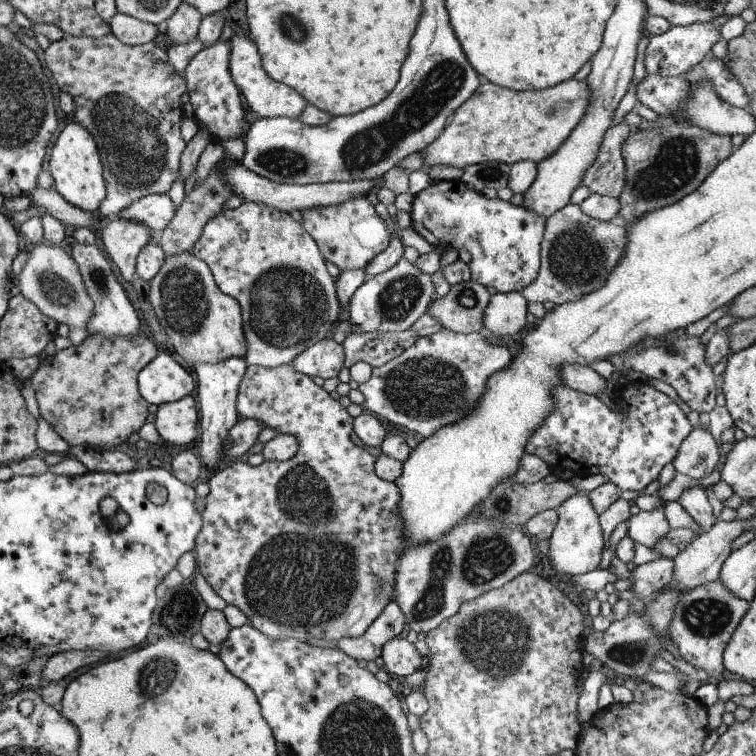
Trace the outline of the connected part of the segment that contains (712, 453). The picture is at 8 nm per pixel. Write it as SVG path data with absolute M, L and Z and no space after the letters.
M701 426L692 428L681 441L672 465L693 480L705 478L717 464L717 441Z

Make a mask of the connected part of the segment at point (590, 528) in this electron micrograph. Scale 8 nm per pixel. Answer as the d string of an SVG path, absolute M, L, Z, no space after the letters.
M579 492L565 499L557 508L557 520L548 538L548 557L551 571L565 576L585 574L597 569L601 560L601 550L606 545L601 532L598 516L589 504L586 492Z

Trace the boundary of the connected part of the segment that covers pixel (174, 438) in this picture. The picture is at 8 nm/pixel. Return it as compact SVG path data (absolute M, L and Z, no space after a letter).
M191 395L163 403L155 413L155 428L166 445L187 446L197 436L197 410Z

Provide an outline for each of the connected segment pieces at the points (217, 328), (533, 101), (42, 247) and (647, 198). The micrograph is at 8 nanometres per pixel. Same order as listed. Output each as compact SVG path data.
M190 251L164 257L157 274L150 280L148 300L153 307L159 326L163 328L165 337L168 339L169 347L192 366L197 363L220 363L231 357L244 358L246 340L242 329L239 303L217 288L208 266Z
M571 77L555 86L536 91L514 91L487 81L478 84L476 91L452 114L441 134L420 152L424 164L422 170L435 164L465 168L469 165L493 161L512 165L517 161L540 160L552 155L557 147L569 136L573 127L581 122L588 107L589 89L584 80L577 81Z
M47 242L35 244L28 254L19 278L14 281L19 286L19 294L32 302L41 314L67 326L71 344L79 344L88 335L86 324L93 312L93 301L86 293L75 261L65 250Z
M667 117L659 120L659 125L649 126L643 129L632 129L631 134L622 144L622 159L625 165L625 182L623 190L618 196L619 216L628 225L631 221L635 222L637 217L643 213L660 209L661 207L677 203L680 198L696 189L701 181L733 151L730 136L716 135L693 125L678 125Z

